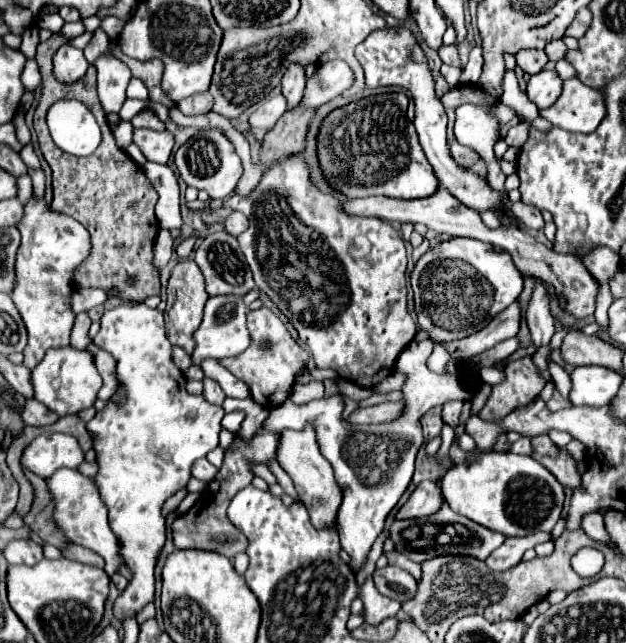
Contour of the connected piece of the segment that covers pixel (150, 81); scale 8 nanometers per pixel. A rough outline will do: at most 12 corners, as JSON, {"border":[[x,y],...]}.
{"border":[[118,43],[112,55],[124,61],[132,77],[146,83],[150,99],[176,107],[162,95],[164,65],[158,59],[138,61],[122,55]]}

